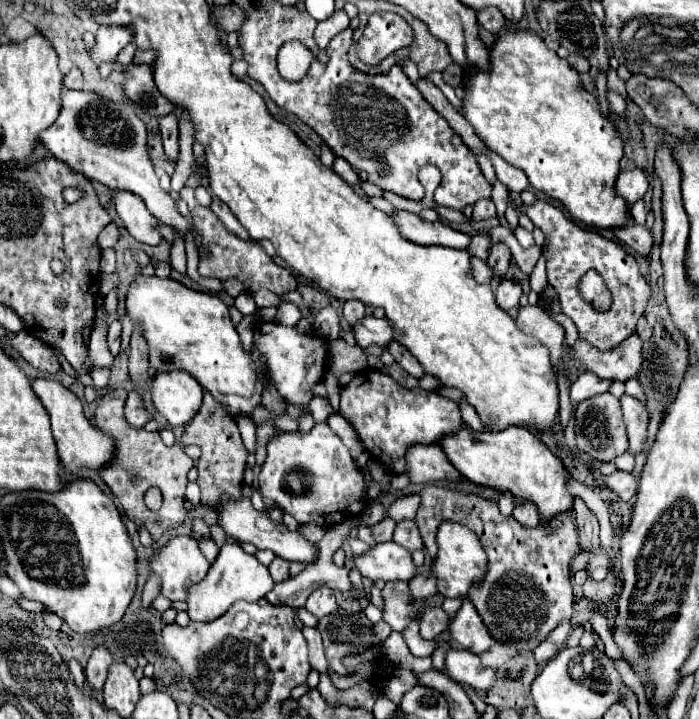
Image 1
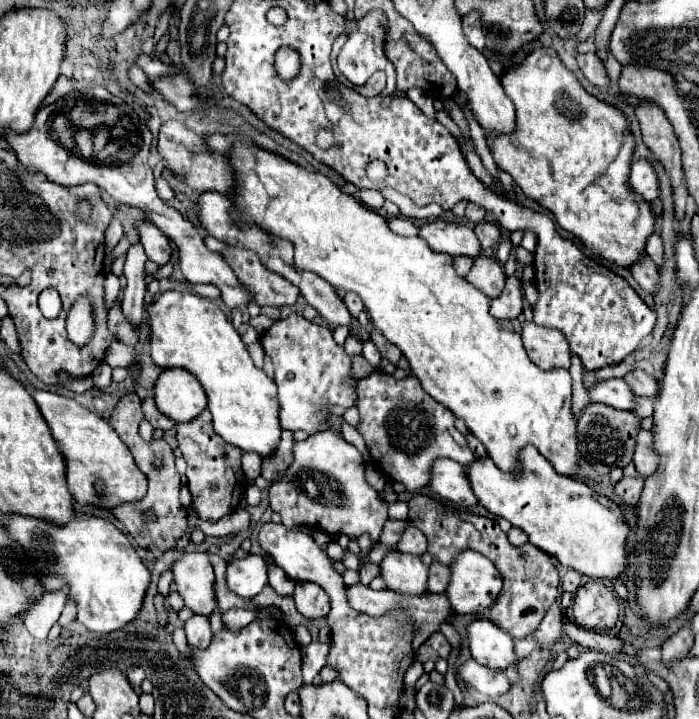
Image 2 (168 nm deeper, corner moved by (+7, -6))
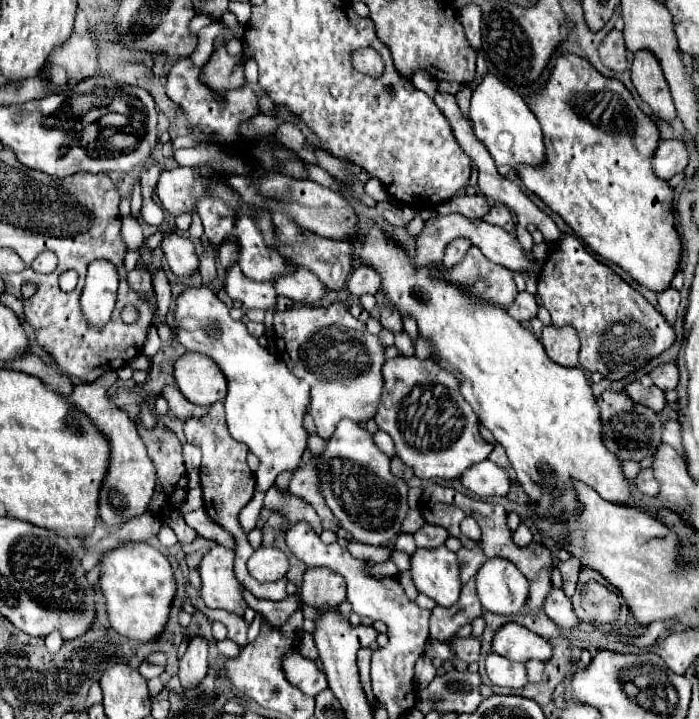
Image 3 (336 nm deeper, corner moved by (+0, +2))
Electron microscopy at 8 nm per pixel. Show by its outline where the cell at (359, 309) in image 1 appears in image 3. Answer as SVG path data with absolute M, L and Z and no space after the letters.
M359 265L353 269L351 277L347 279L347 289L355 297L361 297L365 293L375 295L381 289L381 281L379 281L379 275L375 273L375 269L371 269L369 265Z

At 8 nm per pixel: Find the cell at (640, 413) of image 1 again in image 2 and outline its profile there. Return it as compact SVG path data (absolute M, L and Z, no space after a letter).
M640 429L636 433L636 453L634 453L634 465L642 477L650 475L658 467L658 457L652 449L652 433Z

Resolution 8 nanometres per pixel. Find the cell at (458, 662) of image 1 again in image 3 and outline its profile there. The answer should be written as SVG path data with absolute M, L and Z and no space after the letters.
M497 653L487 655L487 677L493 685L519 689L527 685L527 669L523 663L509 661Z

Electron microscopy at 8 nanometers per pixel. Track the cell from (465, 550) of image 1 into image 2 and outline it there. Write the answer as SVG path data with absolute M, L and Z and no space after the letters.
M460 551L448 567L450 567L450 583L444 595L448 597L456 613L480 613L494 603L494 599L502 589L502 579L498 569L492 565L492 561L488 561L476 551Z

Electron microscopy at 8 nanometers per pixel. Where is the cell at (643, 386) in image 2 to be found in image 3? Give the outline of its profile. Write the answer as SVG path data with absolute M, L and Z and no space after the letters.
M667 363L667 365L659 365L651 371L651 379L655 381L657 387L661 387L663 391L671 391L677 387L679 383L679 369L675 363Z

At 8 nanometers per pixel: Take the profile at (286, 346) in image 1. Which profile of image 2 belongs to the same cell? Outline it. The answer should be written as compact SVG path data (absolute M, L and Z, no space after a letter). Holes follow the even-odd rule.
M292 313L290 317L276 321L262 335L260 343L274 363L282 429L302 429L312 435L322 421L340 427L338 417L356 403L356 381L350 377L350 357L332 339L332 327L310 323L302 315ZM326 413L332 413L334 417L324 417Z

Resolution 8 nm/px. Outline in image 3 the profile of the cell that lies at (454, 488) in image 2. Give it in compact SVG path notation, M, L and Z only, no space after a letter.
M489 459L471 467L467 473L463 473L459 481L471 495L479 499L503 497L509 493L511 487L511 479L507 471Z

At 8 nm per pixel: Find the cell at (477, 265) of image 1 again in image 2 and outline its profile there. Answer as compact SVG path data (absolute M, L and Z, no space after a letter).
M456 257L456 259L454 259L456 273L458 273L460 277L466 277L466 275L470 273L470 269L472 269L472 263L474 263L472 257Z

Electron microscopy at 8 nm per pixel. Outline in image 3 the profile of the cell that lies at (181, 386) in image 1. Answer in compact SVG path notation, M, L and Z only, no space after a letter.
M185 353L175 363L175 381L179 391L195 405L213 405L227 395L223 371L203 353Z

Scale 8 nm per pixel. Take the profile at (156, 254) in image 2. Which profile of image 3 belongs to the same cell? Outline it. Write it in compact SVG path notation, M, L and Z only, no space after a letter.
M171 233L171 235L165 235L161 247L165 251L169 269L177 277L191 277L193 273L199 271L199 255L197 255L191 239Z

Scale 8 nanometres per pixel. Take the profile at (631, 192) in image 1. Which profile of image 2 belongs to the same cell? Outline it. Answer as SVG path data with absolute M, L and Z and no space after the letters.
M646 159L634 161L630 167L628 189L640 195L644 201L654 201L658 197L658 181L652 165Z

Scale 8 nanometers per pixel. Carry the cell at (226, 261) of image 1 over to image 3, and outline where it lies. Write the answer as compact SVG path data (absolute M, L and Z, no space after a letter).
M297 269L285 277L275 281L275 289L279 295L293 299L295 303L309 303L315 305L325 295L325 285L311 273L309 269Z

